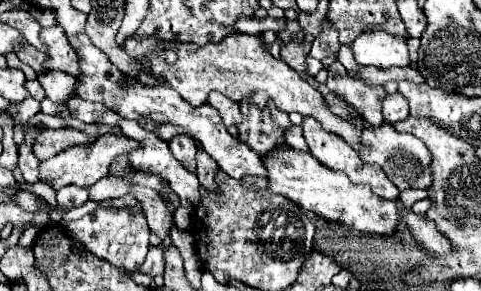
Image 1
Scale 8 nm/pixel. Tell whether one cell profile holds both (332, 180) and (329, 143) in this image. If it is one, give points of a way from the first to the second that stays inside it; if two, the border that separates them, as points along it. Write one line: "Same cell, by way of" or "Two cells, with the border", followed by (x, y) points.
Two cells, with the border (310, 151), (320, 163), (323, 163), (323, 166), (330, 167), (331, 170), (343, 171), (343, 174), (348, 175), (352, 183), (367, 184), (371, 188)

